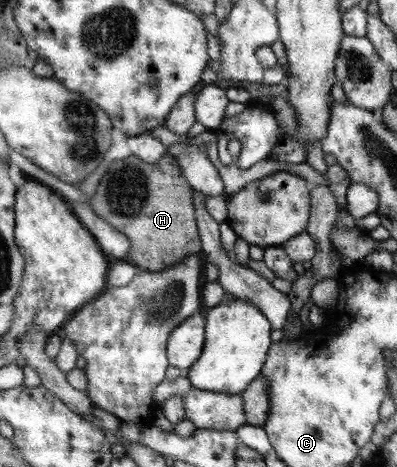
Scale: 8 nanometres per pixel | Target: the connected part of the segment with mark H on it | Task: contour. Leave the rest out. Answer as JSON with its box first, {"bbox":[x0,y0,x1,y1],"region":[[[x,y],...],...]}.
{"bbox":[88,154,204,272],"region":[[[163,154],[150,164],[130,155],[106,163],[109,163],[105,165],[107,171],[101,175],[88,204],[97,217],[105,217],[105,223],[121,229],[121,233],[129,237],[129,245],[133,245],[129,263],[139,272],[157,272],[171,268],[185,257],[204,254],[193,214],[192,189],[180,173],[175,158]]]}

